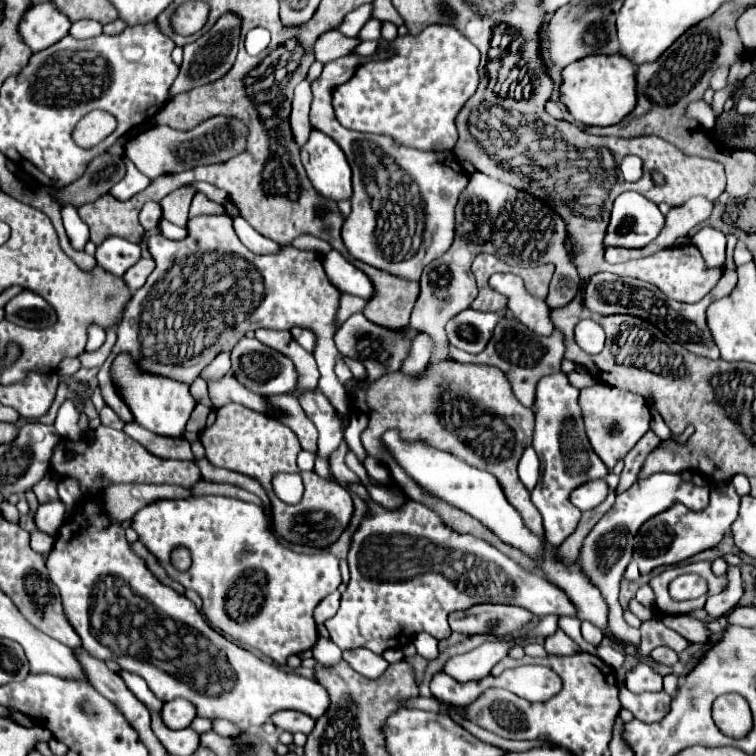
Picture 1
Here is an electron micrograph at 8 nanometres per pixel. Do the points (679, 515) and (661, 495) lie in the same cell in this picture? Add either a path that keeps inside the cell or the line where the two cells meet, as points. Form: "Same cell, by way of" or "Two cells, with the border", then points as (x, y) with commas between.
Two cells, with the border (647, 521), (658, 515), (658, 513), (666, 511), (668, 507), (672, 507), (677, 502), (684, 504), (690, 511), (700, 512), (706, 509)

